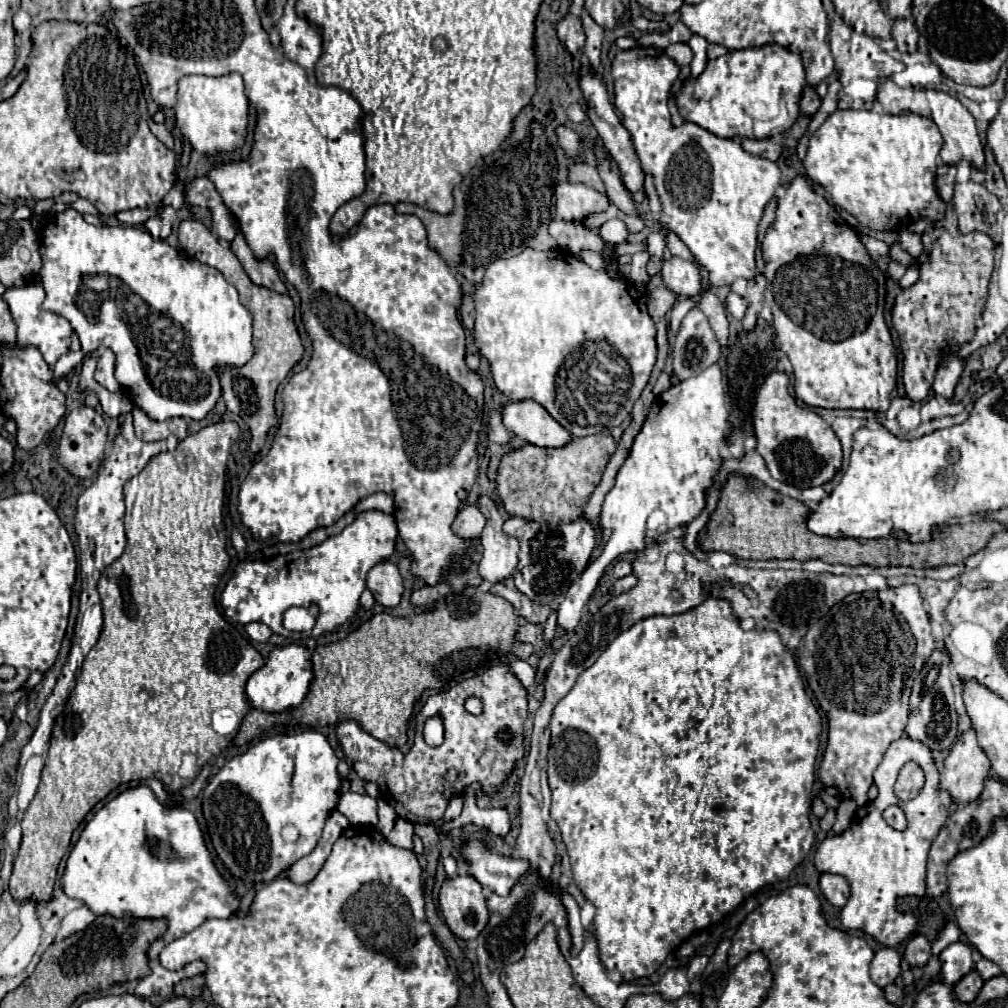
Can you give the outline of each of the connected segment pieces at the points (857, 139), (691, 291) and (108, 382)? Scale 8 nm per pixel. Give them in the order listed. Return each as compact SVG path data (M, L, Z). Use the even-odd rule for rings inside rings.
M835 110L811 134L803 166L807 174L825 188L833 202L845 212L853 214L861 226L871 230L899 230L903 224L915 220L939 222L945 216L947 204L935 188L935 170L941 152L941 134L933 120L913 112L877 114L873 110Z
M673 256L671 260L663 260L661 278L669 290L679 296L697 296L701 290L699 268L693 262L681 260Z
M105 348L101 350L99 354L99 362L97 362L97 374L95 374L95 380L105 386L109 392L119 392L119 382L115 378L115 354Z

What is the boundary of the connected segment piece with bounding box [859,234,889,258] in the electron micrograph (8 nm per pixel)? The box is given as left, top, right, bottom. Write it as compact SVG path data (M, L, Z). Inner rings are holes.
M861 236L859 238L861 240L861 244L867 248L867 252L873 256L873 258L877 258L877 256L883 256L887 250L889 250L889 246L885 244L885 242L881 242L881 240L875 240L875 238L871 238L871 236Z

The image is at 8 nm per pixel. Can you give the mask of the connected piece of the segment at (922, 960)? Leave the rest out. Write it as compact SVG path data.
M913 936L903 952L903 960L909 966L919 966L923 968L927 964L927 960L931 958L931 944L925 936Z

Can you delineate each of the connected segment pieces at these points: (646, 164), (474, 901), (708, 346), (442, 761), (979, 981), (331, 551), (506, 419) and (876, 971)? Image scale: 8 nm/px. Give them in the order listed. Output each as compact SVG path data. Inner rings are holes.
M645 46L619 52L611 74L621 122L633 136L643 170L655 176L661 220L709 270L711 286L731 286L737 278L751 280L757 274L757 228L765 206L779 188L781 172L775 162L747 154L737 140L717 138L689 122L679 128L671 126L667 100L679 66L663 52L657 58L655 54L655 48Z
M471 876L447 878L439 890L439 910L449 930L463 938L477 938L487 926L487 900L481 894L481 884Z
M691 308L677 332L673 346L673 374L679 380L701 374L721 356L721 344L715 340L707 316L699 308Z
M497 664L497 666L491 666L489 670L485 670L479 676L463 680L461 684L449 688L447 692L439 692L435 696L429 696L425 706L415 716L415 722L417 722L415 724L415 742L413 742L413 746L407 754L375 740L373 736L363 732L357 722L351 722L351 720L345 720L345 722L337 724L337 738L339 738L339 744L345 752L345 760L351 762L357 776L361 780L375 782L379 786L381 798L385 796L385 800L393 806L393 810L397 812L399 818L405 818L413 824L417 824L417 822L433 824L433 822L439 822L443 818L449 800L453 796L461 796L469 788L471 782L479 782L483 794L499 792L503 782L511 776L515 764L523 758L523 752L525 752L523 750L523 720L525 720L525 716L527 716L527 692L525 692L525 688L519 684L517 676L509 670L507 664ZM469 696L481 698L483 712L479 716L469 714L463 708L463 702ZM431 712L437 712L439 716L443 716L443 722L445 722L445 742L439 748L431 748L423 740L423 724L431 716ZM503 728L509 728L513 732L513 742L499 740L497 732L501 732Z
M971 970L967 976L963 976L963 980L955 984L955 996L963 1002L971 1002L979 994L981 986L983 986L983 978L975 970Z
M357 512L355 520L337 536L305 550L300 557L279 556L275 562L241 562L221 594L221 606L229 620L239 624L263 622L275 634L293 636L283 628L283 614L291 606L307 608L315 602L321 608L311 636L319 636L343 624L359 608L359 596L365 590L365 576L377 562L387 560L395 550L397 526L391 514Z
M535 400L509 402L503 408L503 424L509 432L535 446L563 448L571 442L571 434Z
M881 948L879 952L875 952L871 962L871 980L881 988L885 988L887 984L893 984L901 972L899 964L901 964L901 958L895 948Z

